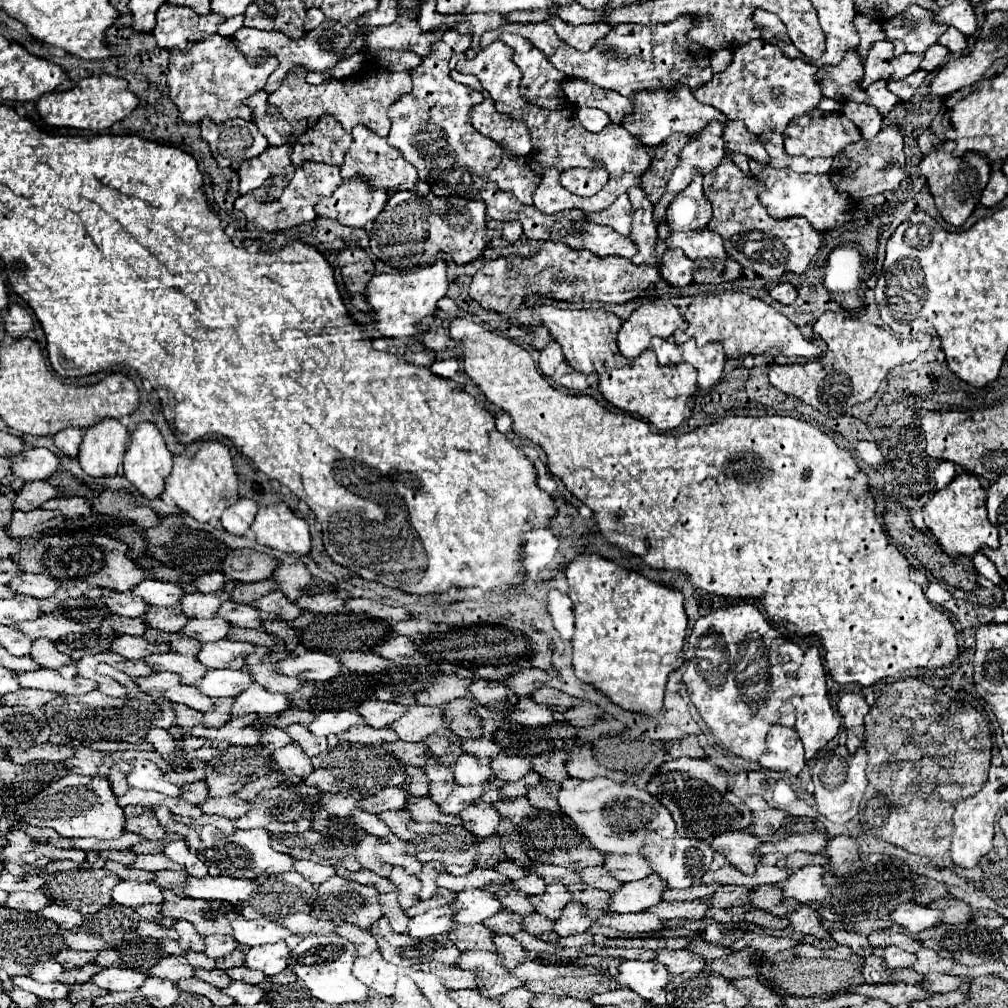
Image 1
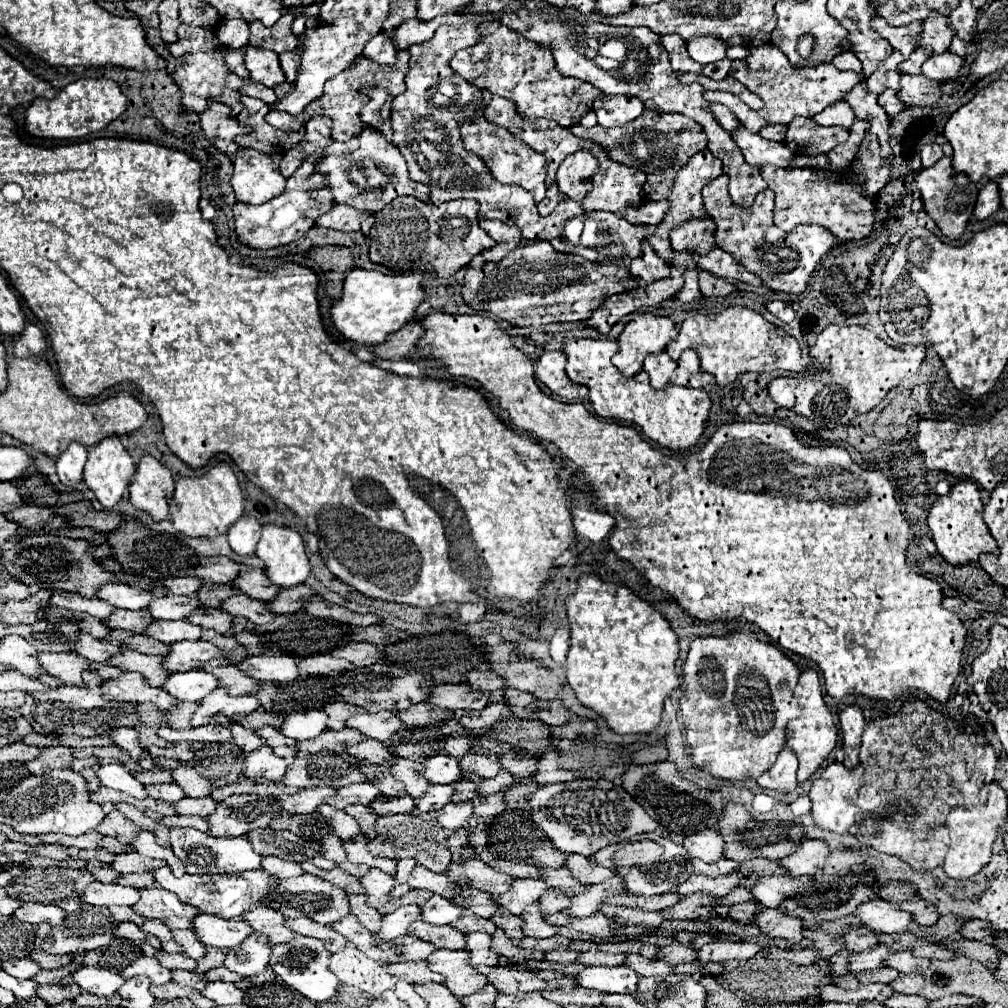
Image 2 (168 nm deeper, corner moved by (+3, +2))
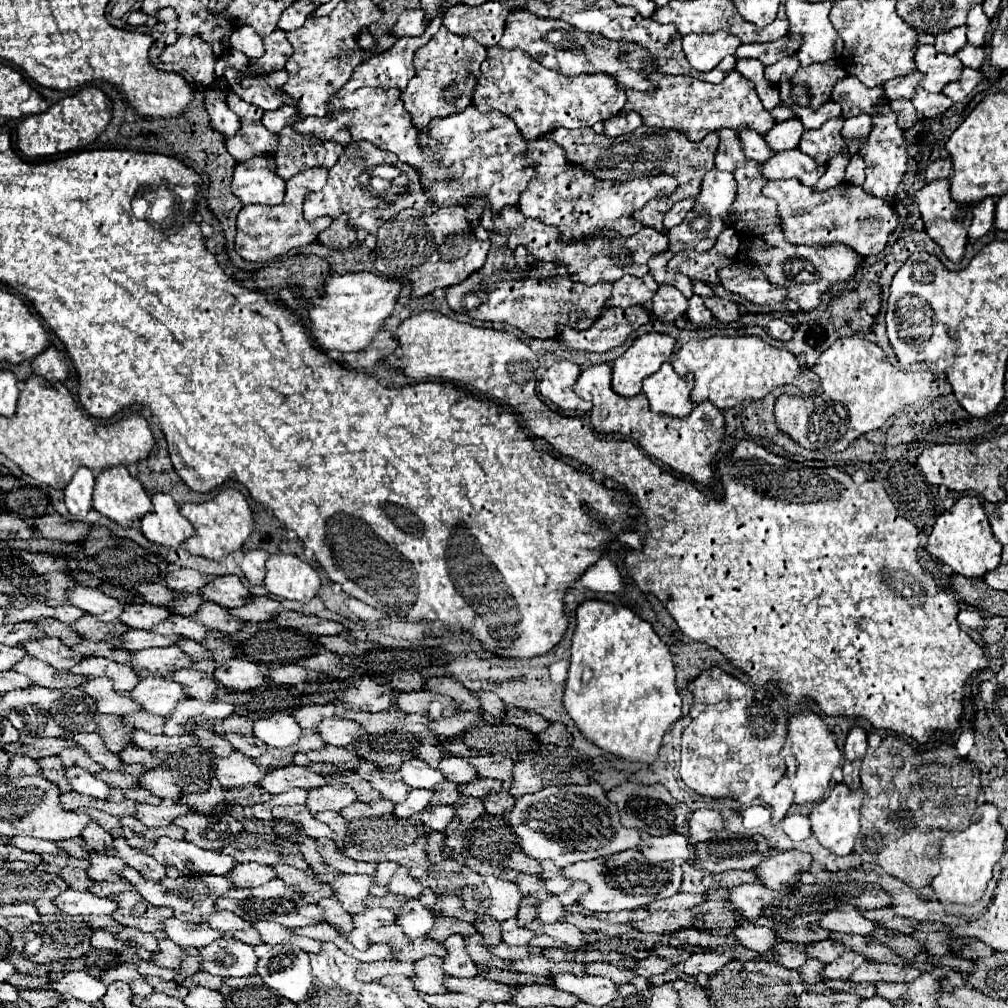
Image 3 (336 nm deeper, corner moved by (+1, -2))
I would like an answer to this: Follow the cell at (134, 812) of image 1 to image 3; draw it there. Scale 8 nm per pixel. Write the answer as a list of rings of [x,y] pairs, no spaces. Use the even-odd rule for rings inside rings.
[[[89,822],[89,826],[85,826],[85,832],[81,834],[85,838],[85,842],[95,848],[97,852],[105,852],[105,854],[117,854],[115,848],[113,848],[113,836],[103,828],[99,826],[97,822]]]

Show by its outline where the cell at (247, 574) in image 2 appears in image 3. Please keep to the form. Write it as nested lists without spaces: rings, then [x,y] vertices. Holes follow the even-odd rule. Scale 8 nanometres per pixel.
[[[217,576],[217,578],[213,578],[201,590],[201,596],[205,596],[205,600],[213,600],[213,602],[227,606],[227,608],[243,606],[255,598],[247,590],[247,586],[241,582],[239,576]]]

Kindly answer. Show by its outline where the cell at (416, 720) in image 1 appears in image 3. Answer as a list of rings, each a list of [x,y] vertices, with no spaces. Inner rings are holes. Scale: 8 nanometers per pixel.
[[[327,718],[317,726],[317,732],[323,736],[323,740],[331,746],[351,746],[359,740],[359,736],[365,734],[363,726],[355,720],[343,720],[343,718]]]

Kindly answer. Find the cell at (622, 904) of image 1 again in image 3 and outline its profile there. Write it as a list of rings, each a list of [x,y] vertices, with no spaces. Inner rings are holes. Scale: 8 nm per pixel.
[[[553,896],[553,898],[549,898],[549,900],[545,900],[545,902],[539,904],[537,914],[539,914],[539,918],[541,918],[543,922],[551,924],[551,922],[561,920],[561,918],[567,914],[567,910],[565,910],[565,906]]]

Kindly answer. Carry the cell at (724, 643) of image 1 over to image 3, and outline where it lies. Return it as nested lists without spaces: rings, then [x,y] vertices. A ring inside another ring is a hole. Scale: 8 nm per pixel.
[[[719,666],[703,670],[701,676],[687,684],[689,692],[693,694],[695,702],[689,710],[691,724],[683,730],[681,738],[681,778],[685,784],[701,796],[711,798],[735,798],[741,804],[749,804],[761,796],[763,788],[773,786],[785,774],[783,766],[777,766],[781,756],[779,750],[783,748],[787,736],[787,720],[789,714],[783,706],[773,698],[769,690],[749,686],[741,682],[737,676],[727,674]]]

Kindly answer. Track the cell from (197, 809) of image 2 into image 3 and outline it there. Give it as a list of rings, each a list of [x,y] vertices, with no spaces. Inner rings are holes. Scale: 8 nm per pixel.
[[[163,802],[161,806],[151,806],[151,804],[139,804],[137,806],[137,820],[141,820],[145,826],[167,826],[173,824],[175,818],[187,816],[193,810],[187,804],[177,804],[177,802]]]

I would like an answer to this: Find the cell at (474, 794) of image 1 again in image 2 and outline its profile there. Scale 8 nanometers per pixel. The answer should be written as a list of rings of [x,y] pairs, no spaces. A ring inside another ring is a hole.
[[[433,786],[431,790],[425,792],[425,796],[421,796],[419,800],[415,800],[415,808],[421,812],[433,812],[443,808],[453,794],[453,786]]]

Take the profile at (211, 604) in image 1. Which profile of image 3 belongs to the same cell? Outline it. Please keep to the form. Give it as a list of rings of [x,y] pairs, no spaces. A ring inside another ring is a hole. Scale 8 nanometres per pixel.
[[[131,604],[121,614],[121,620],[119,622],[127,624],[129,628],[145,628],[145,630],[151,630],[157,624],[165,622],[169,616],[173,616],[173,612],[169,608],[165,608],[165,606]]]

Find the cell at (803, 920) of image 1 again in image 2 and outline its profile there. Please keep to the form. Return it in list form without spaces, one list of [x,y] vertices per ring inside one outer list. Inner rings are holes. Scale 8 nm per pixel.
[[[765,908],[763,912],[757,914],[755,926],[769,938],[783,938],[789,942],[801,942],[801,920],[797,918],[787,918],[783,912]]]

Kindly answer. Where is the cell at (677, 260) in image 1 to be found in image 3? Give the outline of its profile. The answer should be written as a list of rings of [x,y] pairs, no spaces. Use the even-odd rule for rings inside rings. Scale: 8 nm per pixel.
[[[693,294],[691,298],[689,298],[689,308],[687,308],[687,318],[691,320],[691,322],[695,322],[695,324],[707,324],[707,322],[711,322],[711,312],[705,308],[705,304],[703,304],[703,298],[701,296],[697,296],[697,294]]]

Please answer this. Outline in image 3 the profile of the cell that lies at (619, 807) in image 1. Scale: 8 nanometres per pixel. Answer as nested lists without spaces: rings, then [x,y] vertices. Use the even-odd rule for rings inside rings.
[[[597,782],[587,786],[549,786],[535,794],[525,794],[517,798],[509,820],[513,822],[513,832],[527,856],[537,860],[549,858],[561,868],[581,860],[617,854],[627,848],[639,848],[641,844],[641,832],[621,824],[617,804],[607,798],[607,792]]]

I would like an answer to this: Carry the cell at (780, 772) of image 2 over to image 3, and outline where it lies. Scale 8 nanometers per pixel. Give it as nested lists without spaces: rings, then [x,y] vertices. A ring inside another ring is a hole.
[[[785,774],[783,780],[779,780],[773,788],[765,790],[761,798],[763,798],[763,802],[767,802],[771,806],[773,820],[779,822],[787,814],[791,804],[793,804],[793,790],[789,786],[789,776]]]

